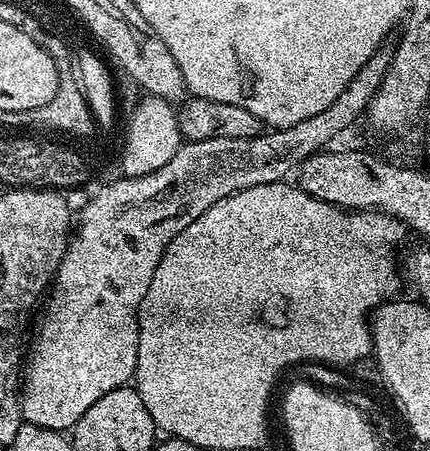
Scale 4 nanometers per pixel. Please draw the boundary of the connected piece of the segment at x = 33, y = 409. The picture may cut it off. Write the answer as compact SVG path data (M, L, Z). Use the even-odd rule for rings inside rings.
M383 43L375 53L370 56L368 63L364 63L364 67L360 67L360 71L356 71L356 75L352 75L352 79L348 83L348 87L344 91L340 91L340 95L336 95L336 99L328 107L324 107L324 111L320 111L321 117L316 117L311 121L306 121L304 125L298 125L298 128L288 127L287 129L274 129L273 131L263 131L256 137L248 139L204 139L203 141L186 141L182 143L176 153L172 155L172 159L165 163L159 170L152 174L140 175L139 177L119 176L119 181L114 181L111 185L106 185L86 206L82 209L82 214L77 214L76 228L73 230L72 236L66 246L66 254L60 263L60 267L54 272L52 288L49 290L48 298L50 302L46 305L46 314L42 317L42 326L38 329L38 334L34 337L34 346L29 346L28 360L24 365L24 376L20 381L20 400L22 402L22 419L25 424L48 427L50 430L60 430L62 432L71 430L75 423L80 419L80 415L84 415L84 411L88 411L88 407L92 407L92 403L96 403L96 399L100 399L100 395L108 395L108 391L116 391L117 389L129 386L134 380L134 372L136 371L136 355L138 354L138 308L142 306L144 295L148 295L148 287L152 283L152 275L156 275L156 267L160 267L160 259L166 254L166 248L176 239L176 235L180 235L180 231L184 231L196 219L200 219L200 215L204 215L204 211L208 211L208 207L212 207L212 203L220 203L220 199L224 199L233 193L244 191L248 187L260 187L268 183L276 183L277 181L285 182L286 176L293 174L298 166L304 163L304 159L308 159L312 149L317 149L318 145L323 141L329 140L333 133L342 129L347 122L357 126L360 118L365 114L366 108L370 106L370 101L376 95L376 91L380 87L380 83L384 83L388 67L394 58L394 45Z

